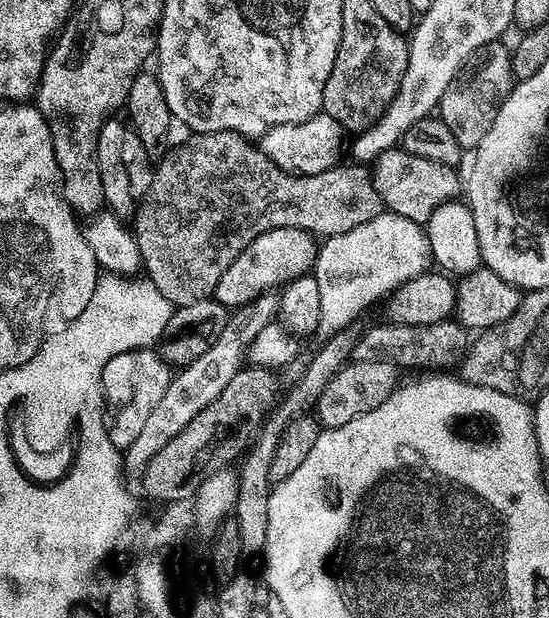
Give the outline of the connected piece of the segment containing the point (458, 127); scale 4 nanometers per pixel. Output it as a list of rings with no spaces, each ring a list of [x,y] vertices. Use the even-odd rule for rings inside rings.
[[[496,40],[473,51],[467,57],[467,63],[459,69],[457,77],[449,84],[449,88],[445,88],[439,101],[437,117],[443,121],[445,128],[449,128],[449,132],[453,132],[453,140],[457,140],[457,144],[464,152],[474,151],[475,147],[481,144],[481,140],[485,136],[485,132],[489,132],[501,104],[513,89],[511,50],[503,47],[503,44],[502,41]]]

